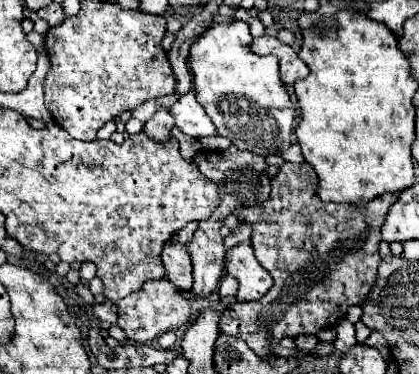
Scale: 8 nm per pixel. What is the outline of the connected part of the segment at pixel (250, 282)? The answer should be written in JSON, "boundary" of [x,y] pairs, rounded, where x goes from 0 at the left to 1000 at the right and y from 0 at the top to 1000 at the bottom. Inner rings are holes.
{"boundary":[[[597,650],[544,666],[535,693],[539,730],[573,751],[563,805],[611,805],[649,767],[649,735],[611,698]]]}

